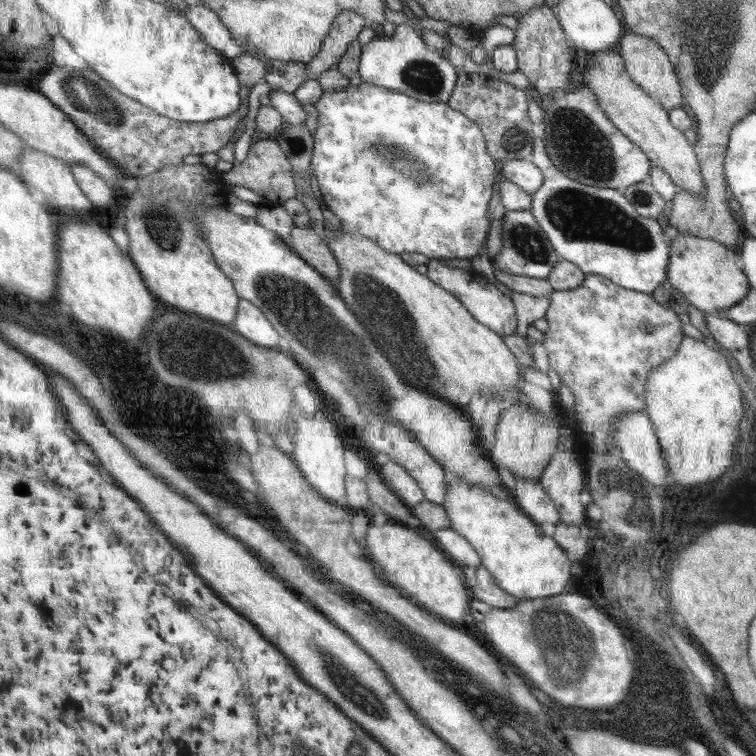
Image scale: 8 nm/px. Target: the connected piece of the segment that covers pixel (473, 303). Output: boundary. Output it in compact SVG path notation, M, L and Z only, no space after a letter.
M429 259L426 264L426 274L428 278L439 283L441 287L451 291L453 295L460 298L461 302L474 317L483 323L484 326L496 331L496 334L516 335L518 329L518 314L514 310L514 302L510 298L506 298L506 294L502 294L496 286L490 284L483 275L479 275L473 270L464 270L460 267L451 267L445 263L443 259Z

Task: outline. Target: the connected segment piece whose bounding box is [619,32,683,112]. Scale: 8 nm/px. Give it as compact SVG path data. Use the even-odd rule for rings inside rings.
M629 32L624 38L620 38L619 55L623 58L627 73L652 98L658 100L668 112L671 112L674 108L682 107L680 104L682 104L683 88L680 88L680 78L677 74L674 74L675 65L667 52L652 38Z

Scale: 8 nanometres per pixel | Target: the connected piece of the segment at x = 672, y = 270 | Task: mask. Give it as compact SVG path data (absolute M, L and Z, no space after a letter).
M677 231L671 237L671 260L667 264L667 280L679 290L688 303L705 313L738 304L748 294L746 275L736 266L736 254L724 243L711 238L702 238L688 231Z

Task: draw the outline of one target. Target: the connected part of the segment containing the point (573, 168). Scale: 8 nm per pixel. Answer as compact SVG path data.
M579 86L559 94L552 97L550 104L547 101L544 105L546 127L542 141L551 161L564 174L588 186L612 187L621 191L627 186L648 181L653 167L651 159L608 119L591 90Z

